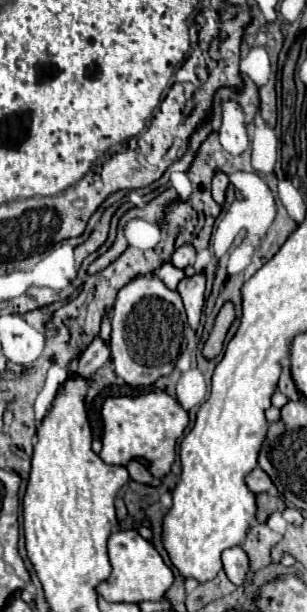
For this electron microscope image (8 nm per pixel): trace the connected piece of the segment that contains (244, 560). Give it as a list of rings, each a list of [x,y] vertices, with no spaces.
[[[230,547],[222,553],[222,563],[228,579],[234,585],[242,585],[246,579],[246,573],[250,571],[250,561],[248,555],[242,551],[242,547]]]

